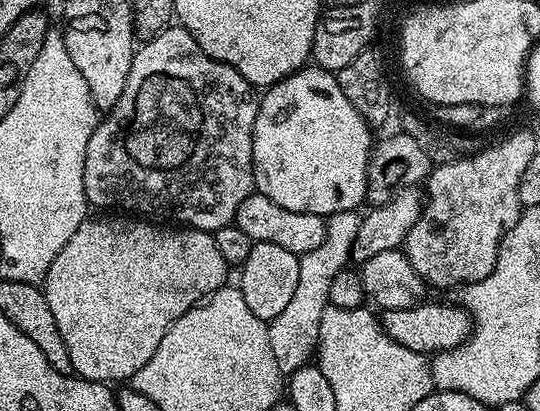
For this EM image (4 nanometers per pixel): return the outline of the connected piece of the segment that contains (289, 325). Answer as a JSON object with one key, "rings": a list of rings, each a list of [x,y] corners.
{"rings":[[[343,211],[327,216],[326,237],[322,245],[300,256],[298,289],[294,289],[294,297],[288,302],[286,309],[282,309],[282,313],[278,313],[278,317],[268,323],[270,350],[274,352],[274,361],[281,373],[291,373],[299,367],[309,366],[310,360],[317,354],[319,322],[322,311],[329,305],[330,281],[349,262],[360,220],[361,216],[356,211]]]}

